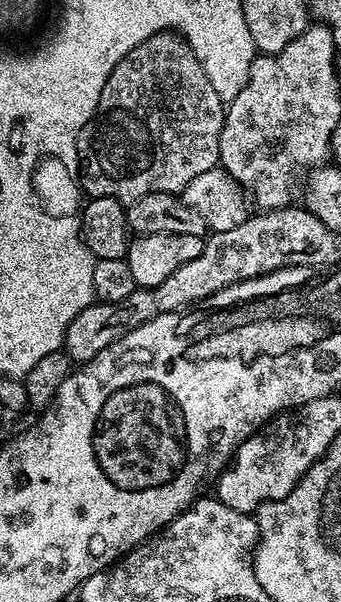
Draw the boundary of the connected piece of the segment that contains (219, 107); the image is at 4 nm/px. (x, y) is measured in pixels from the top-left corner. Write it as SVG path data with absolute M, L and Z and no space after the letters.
M164 34L164 38L152 38L152 42L148 42L148 46L144 46L144 50L140 50L140 54L132 54L132 58L128 58L128 62L122 63L124 66L117 64L120 70L114 68L116 78L111 78L112 82L106 80L108 90L104 90L104 102L100 102L100 118L96 118L96 126L92 126L92 130L88 130L88 134L84 134L84 142L80 142L80 146L84 146L84 154L88 154L88 178L92 178L92 190L96 190L96 186L100 186L100 198L119 198L128 204L137 201L133 206L127 207L128 229L133 235L185 234L186 236L201 236L206 230L202 216L188 207L177 195L190 184L190 180L201 175L202 172L217 169L220 161L220 133L224 123L226 103L218 96L218 92L214 92L202 64L194 56L190 44L182 36L168 38L168 34Z

